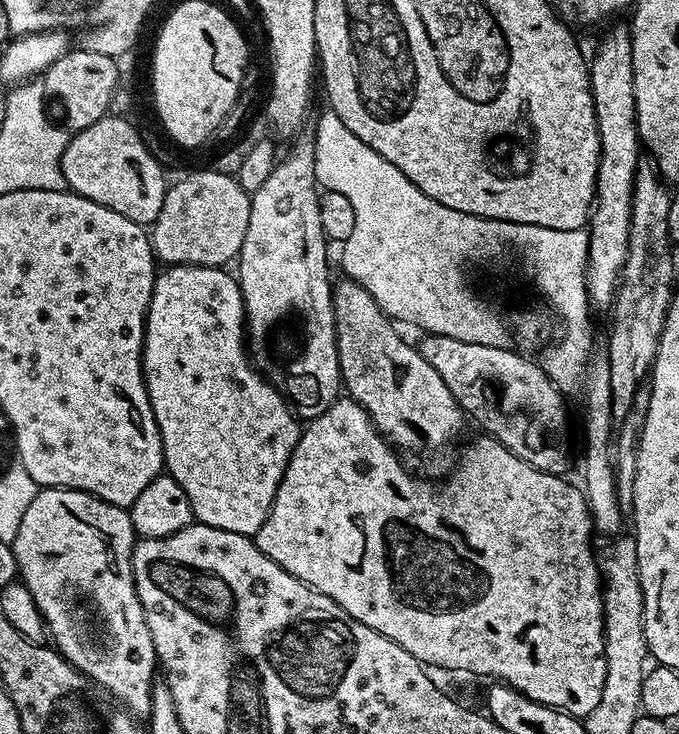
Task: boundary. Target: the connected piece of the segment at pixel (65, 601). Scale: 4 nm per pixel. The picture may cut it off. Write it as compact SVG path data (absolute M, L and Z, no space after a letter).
M40 488L11 545L19 579L30 590L56 651L133 716L146 718L152 705L158 661L134 582L132 547L137 539L127 508L102 502L102 498L82 490Z

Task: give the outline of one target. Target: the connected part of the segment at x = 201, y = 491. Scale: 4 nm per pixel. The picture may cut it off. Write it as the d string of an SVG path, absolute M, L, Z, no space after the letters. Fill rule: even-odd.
M173 264L159 273L152 287L152 297L148 307L148 317L144 323L144 385L150 398L150 406L154 410L156 425L160 431L160 441L164 451L164 467L167 475L172 476L186 490L186 498L190 498L193 517L206 526L214 526L218 530L230 530L234 534L255 537L256 532L266 522L269 510L272 509L274 494L282 482L282 474L292 456L294 446L302 431L301 421L287 400L280 395L275 386L268 383L256 371L249 353L246 351L246 317L244 299L240 293L240 281L223 267L207 268L201 264Z

